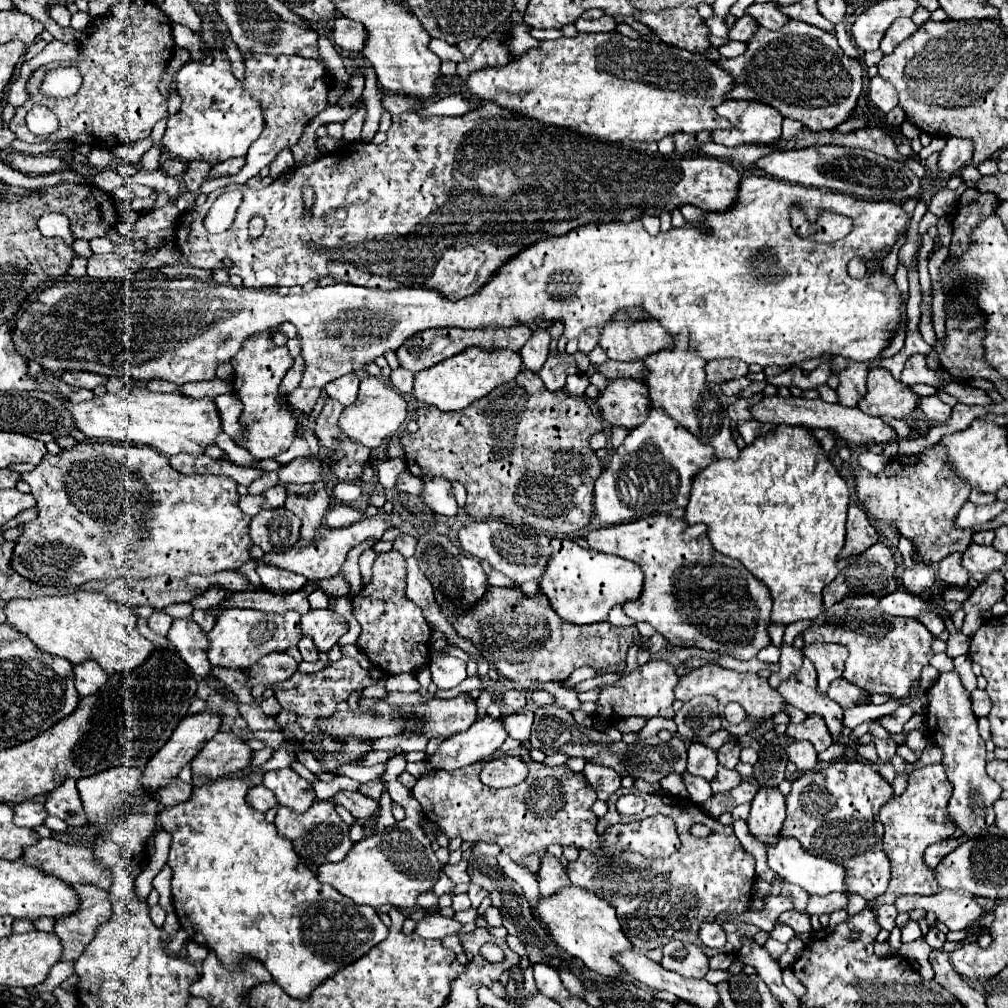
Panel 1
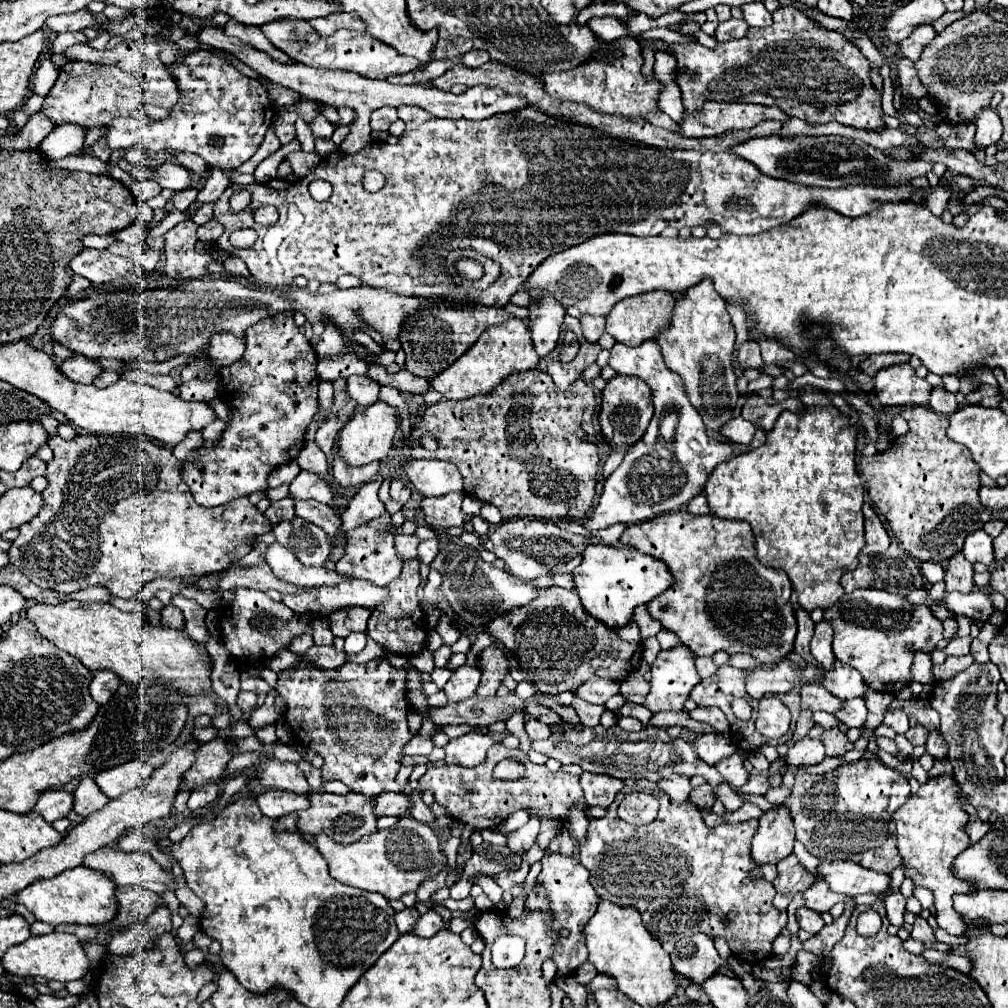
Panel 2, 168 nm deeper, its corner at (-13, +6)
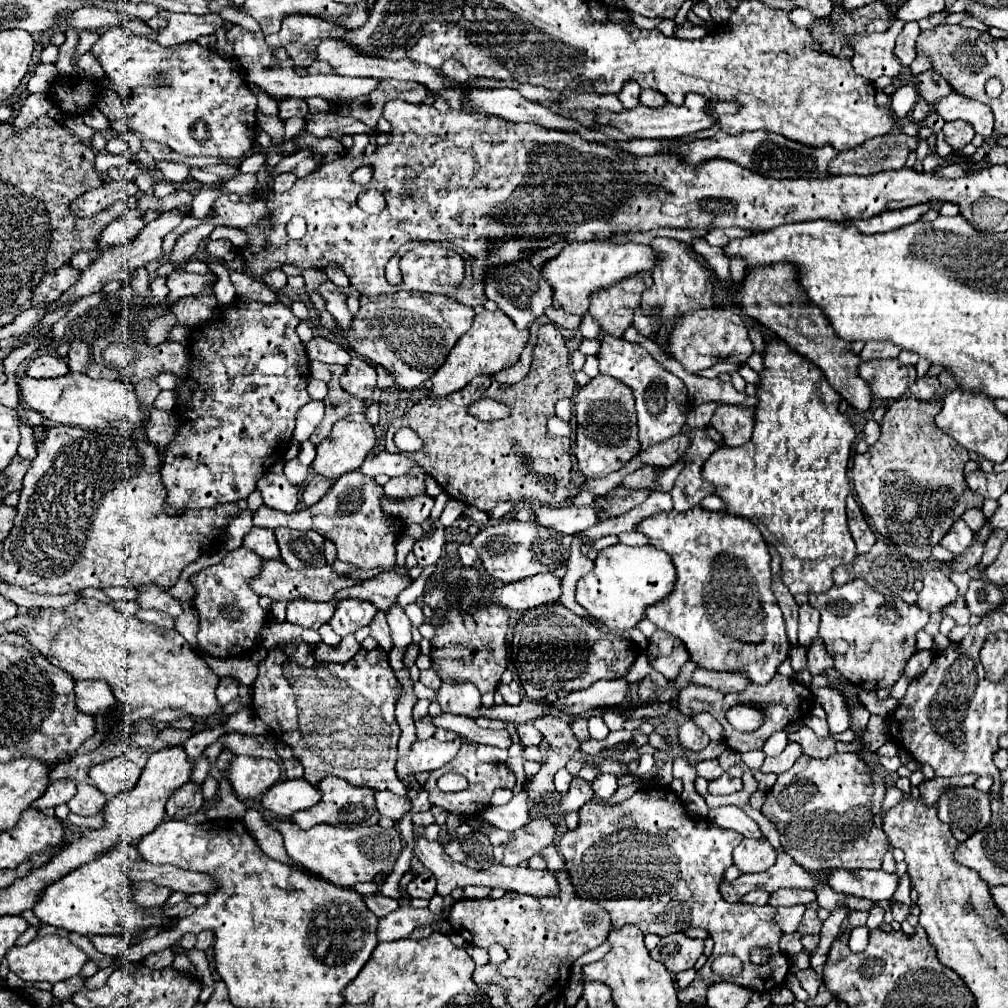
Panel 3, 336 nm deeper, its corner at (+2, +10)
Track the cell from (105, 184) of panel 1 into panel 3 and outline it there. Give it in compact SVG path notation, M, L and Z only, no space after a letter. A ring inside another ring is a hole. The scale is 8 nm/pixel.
M111 138L107 140L107 146L105 146L105 152L109 154L127 154L127 144L123 138Z

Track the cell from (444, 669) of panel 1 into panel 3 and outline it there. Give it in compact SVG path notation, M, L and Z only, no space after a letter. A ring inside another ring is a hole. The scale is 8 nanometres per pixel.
M451 682L443 684L437 692L437 702L441 704L443 712L467 716L467 718L479 718L481 708L481 692L471 682Z

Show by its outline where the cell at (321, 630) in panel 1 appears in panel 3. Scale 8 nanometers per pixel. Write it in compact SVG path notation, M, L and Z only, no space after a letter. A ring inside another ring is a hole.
M345 598L337 604L337 612L333 614L333 620L329 620L329 626L339 634L347 636L357 632L359 628L371 624L371 620L377 614L377 606L369 604L367 600L359 598Z

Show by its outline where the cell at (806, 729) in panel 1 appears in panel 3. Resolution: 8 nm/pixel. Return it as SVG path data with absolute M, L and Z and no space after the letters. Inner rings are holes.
M801 726L797 732L789 734L789 742L801 744L803 754L811 758L829 758L835 752L855 752L857 750L857 742L851 742L851 744L835 742L833 736L817 736L807 726Z

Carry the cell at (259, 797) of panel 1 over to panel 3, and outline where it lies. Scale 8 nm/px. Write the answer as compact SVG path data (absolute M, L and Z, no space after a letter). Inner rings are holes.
M305 778L295 780L279 780L265 792L261 798L261 806L277 816L293 816L299 810L311 808L321 800L321 792L317 786L309 784Z

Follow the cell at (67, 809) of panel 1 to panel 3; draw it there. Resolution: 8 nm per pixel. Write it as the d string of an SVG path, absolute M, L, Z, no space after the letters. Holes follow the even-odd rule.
M83 780L83 782L77 784L77 788L79 788L79 792L67 802L71 812L75 812L79 816L93 816L93 814L103 810L107 796L101 794L91 782Z

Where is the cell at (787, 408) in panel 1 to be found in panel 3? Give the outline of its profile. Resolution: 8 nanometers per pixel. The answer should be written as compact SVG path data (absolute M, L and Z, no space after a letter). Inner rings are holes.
M717 406L711 426L723 436L725 446L743 446L753 432L753 408L743 410L739 406Z

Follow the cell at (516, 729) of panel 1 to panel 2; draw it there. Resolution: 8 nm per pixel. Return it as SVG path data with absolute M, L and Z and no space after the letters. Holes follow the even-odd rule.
M528 718L524 728L532 740L544 740L544 738L548 738L548 732L550 732L550 726L536 720L536 718Z

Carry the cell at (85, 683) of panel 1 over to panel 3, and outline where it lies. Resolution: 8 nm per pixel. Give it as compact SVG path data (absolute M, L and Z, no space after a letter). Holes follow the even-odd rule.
M81 680L75 682L75 708L89 716L103 716L115 706L115 696L105 682Z

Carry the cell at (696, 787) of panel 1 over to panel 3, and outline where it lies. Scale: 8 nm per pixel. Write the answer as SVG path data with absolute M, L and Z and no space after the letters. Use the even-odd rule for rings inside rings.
M723 806L723 808L713 808L709 810L709 818L719 824L721 828L731 828L743 834L745 838L763 838L763 832L759 830L757 822L751 820L739 806Z

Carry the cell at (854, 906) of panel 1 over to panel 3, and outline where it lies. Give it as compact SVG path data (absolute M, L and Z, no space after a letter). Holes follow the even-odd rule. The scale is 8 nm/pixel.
M807 968L807 970L795 972L795 976L799 978L801 988L809 994L809 998L815 998L815 996L817 996L817 990L819 990L819 986L821 986L821 978L817 976L817 972L815 972L813 968Z

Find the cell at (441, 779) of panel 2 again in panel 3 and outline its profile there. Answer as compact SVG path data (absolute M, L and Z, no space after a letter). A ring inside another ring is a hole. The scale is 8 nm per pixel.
M463 742L457 758L453 758L453 760L451 760L449 764L445 764L441 770L435 770L435 772L431 774L431 778L429 778L429 782L427 782L425 788L427 788L427 792L429 792L431 804L441 806L441 808L445 808L447 812L453 812L453 814L475 816L475 812L481 812L481 810L489 804L489 800L491 800L491 796L493 796L493 792L495 792L497 788L513 788L513 786L515 786L513 770L509 770L507 764L485 764L485 762L477 760L475 752L469 748L469 742ZM443 772L459 772L459 774L463 774L463 776L469 780L467 790L457 792L457 794L441 794L441 790L433 788L433 784L435 784L435 780L437 780Z

